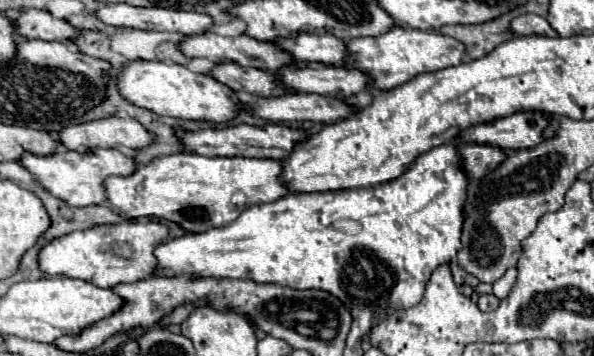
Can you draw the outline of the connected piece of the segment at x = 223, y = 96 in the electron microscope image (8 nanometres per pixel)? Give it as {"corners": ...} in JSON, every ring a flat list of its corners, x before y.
{"corners":[[132,60,122,66,116,78,118,94,138,108,146,108,160,116,200,122,228,122,236,116,234,102,240,102,236,92,226,90,206,74,194,74,186,66,160,60]]}

